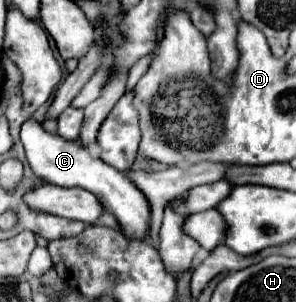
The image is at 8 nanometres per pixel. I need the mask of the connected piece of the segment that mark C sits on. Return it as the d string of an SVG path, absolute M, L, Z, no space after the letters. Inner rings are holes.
M32 117L24 121L20 129L20 139L24 143L26 159L32 167L32 171L60 187L80 187L90 193L94 193L104 209L112 213L120 225L126 237L130 239L144 239L148 235L150 227L150 205L144 197L144 193L118 169L106 165L102 159L92 157L90 151L84 145L78 145L78 141L66 141L54 133L48 133L42 123L34 121Z

